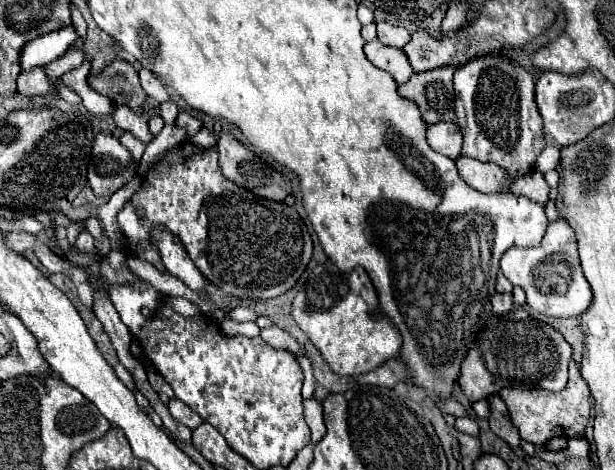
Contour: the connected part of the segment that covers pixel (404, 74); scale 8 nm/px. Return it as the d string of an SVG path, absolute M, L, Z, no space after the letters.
M379 39L365 43L365 55L375 67L387 71L399 85L405 83L413 75L413 69L409 65L405 53L401 49L383 45Z

